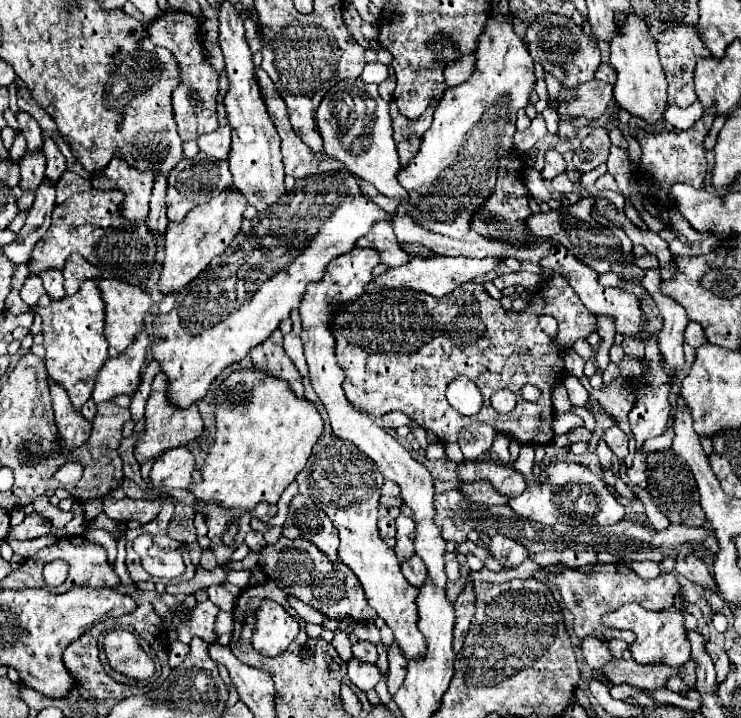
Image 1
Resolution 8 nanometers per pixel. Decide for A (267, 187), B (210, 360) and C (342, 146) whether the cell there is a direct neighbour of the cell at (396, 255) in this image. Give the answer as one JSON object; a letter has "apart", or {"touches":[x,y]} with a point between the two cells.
{"A":"apart","B":{"touches":[370,228]},"C":"apart"}

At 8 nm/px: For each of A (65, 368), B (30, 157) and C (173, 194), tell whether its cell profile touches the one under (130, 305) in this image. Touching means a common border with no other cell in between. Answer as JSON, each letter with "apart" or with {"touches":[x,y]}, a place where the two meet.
{"A":{"touches":[105,312]},"B":"apart","C":"apart"}

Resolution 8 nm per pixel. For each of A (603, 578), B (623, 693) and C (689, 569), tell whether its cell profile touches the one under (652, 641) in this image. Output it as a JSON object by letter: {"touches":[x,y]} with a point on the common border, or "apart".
{"A":{"touches":[629,629]},"B":"apart","C":"apart"}

